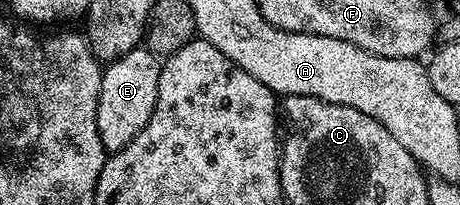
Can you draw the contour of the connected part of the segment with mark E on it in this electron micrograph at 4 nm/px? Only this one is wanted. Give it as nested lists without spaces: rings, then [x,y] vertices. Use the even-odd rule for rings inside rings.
[[[131,49],[103,69],[101,91],[97,99],[97,131],[108,154],[123,149],[149,123],[157,103],[161,61],[150,49]]]

